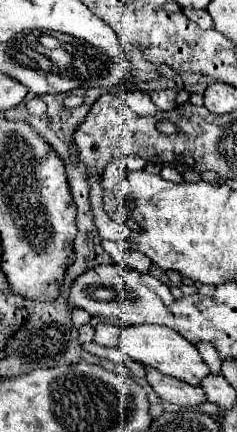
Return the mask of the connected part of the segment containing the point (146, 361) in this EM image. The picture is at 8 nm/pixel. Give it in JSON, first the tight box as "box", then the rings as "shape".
{"box":[120,324,210,386],"shape":[[[140,324],[140,326],[126,326],[120,334],[120,350],[130,356],[134,362],[140,362],[144,366],[152,366],[160,370],[166,376],[178,378],[182,382],[188,382],[192,386],[200,386],[200,380],[210,374],[208,366],[200,358],[196,346],[188,342],[182,334],[178,334],[172,328],[166,326],[152,326],[152,324]]]}

